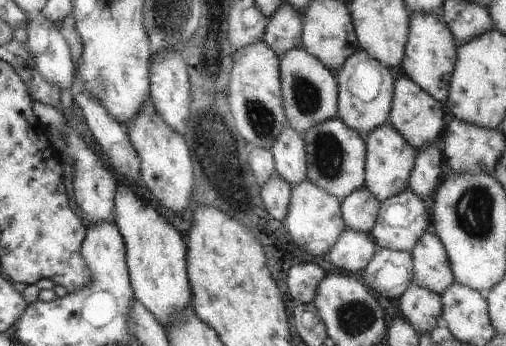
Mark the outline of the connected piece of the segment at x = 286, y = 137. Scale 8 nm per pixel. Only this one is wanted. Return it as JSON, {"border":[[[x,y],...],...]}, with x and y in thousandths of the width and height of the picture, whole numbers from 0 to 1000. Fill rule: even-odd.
{"border":[[[573,364],[565,367],[536,428],[547,500],[579,546],[589,529],[609,520],[605,419],[597,390]]]}

